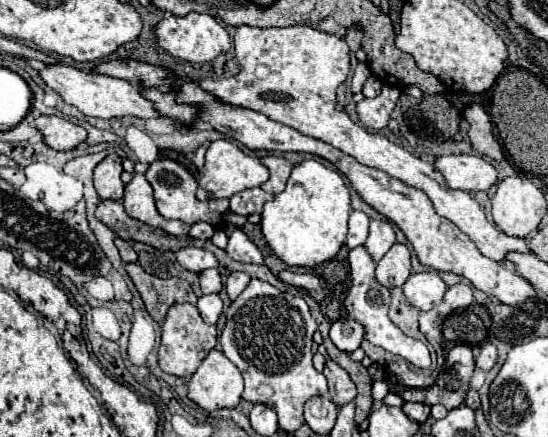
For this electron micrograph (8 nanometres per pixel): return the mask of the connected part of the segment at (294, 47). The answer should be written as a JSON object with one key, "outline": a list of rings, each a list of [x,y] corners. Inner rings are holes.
{"outline":[[[239,26],[235,34],[235,56],[241,66],[241,72],[237,76],[223,80],[197,80],[197,84],[227,104],[261,112],[267,118],[291,126],[305,136],[333,144],[337,150],[353,156],[359,164],[377,168],[405,182],[407,186],[425,192],[433,202],[435,212],[451,220],[461,232],[465,232],[477,244],[483,256],[495,262],[505,262],[505,254],[511,250],[529,252],[529,246],[521,238],[507,236],[493,222],[489,222],[485,212],[469,192],[451,190],[433,164],[421,160],[419,156],[413,156],[403,146],[393,144],[389,138],[361,128],[345,112],[335,110],[337,86],[345,82],[349,74],[349,46],[345,44],[345,40],[309,26]]]}

